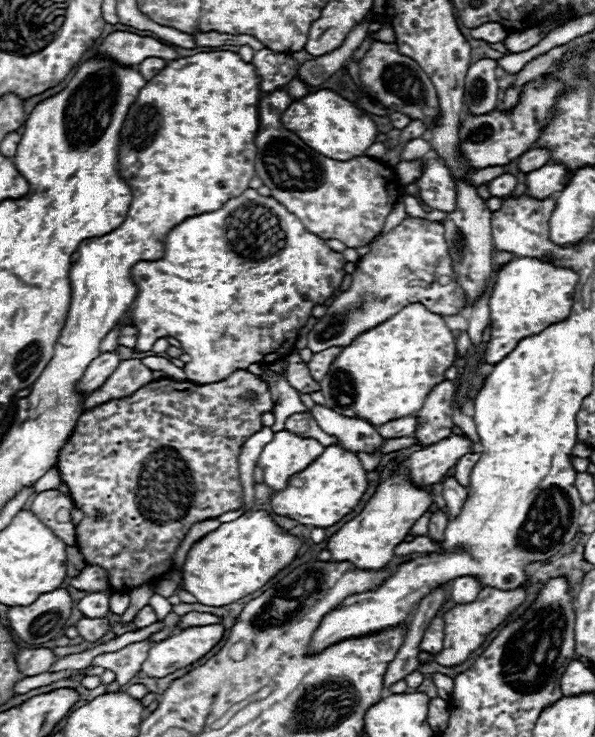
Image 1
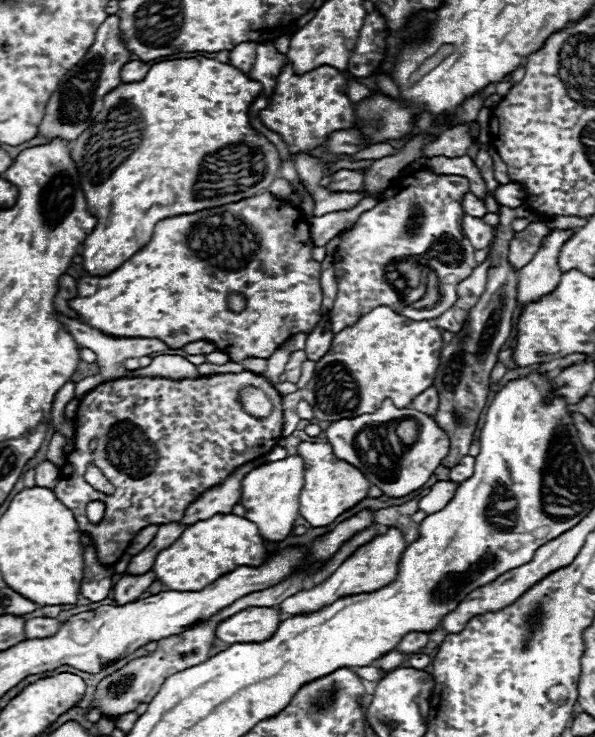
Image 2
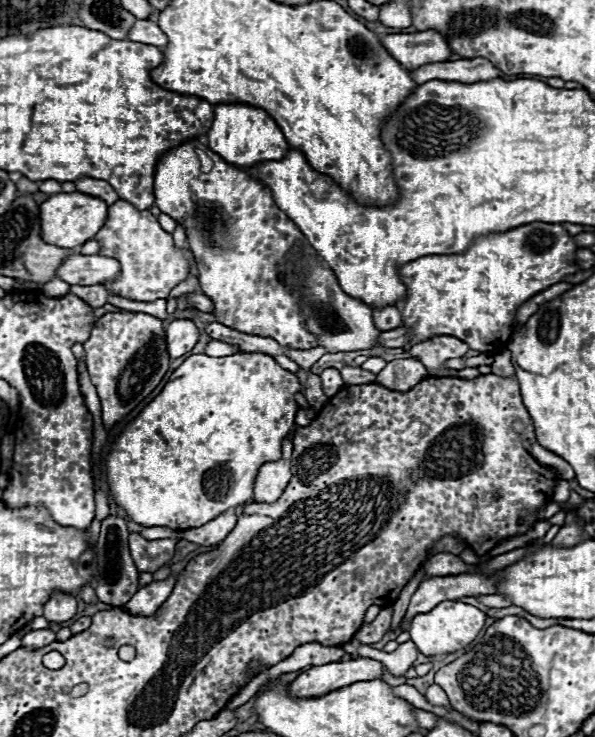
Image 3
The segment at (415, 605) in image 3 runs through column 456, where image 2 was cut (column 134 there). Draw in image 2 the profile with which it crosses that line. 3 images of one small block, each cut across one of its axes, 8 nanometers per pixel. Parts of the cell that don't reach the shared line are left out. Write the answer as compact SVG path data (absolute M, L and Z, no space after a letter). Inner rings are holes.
M146 572L146 574L124 574L116 586L114 586L114 598L116 602L122 606L122 604L128 604L128 602L134 602L136 598L140 598L142 592L146 592L146 588L156 580L154 572Z

